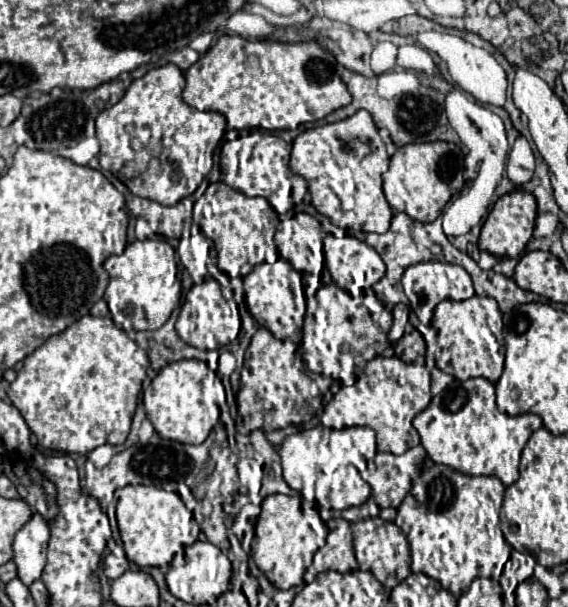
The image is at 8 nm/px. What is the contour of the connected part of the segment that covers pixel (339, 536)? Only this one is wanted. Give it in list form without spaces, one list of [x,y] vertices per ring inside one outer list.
[[[332,519],[328,521],[328,536],[326,545],[320,547],[314,555],[314,563],[306,570],[304,580],[311,583],[315,580],[320,571],[338,571],[338,573],[348,573],[358,569],[356,557],[354,557],[354,547],[352,547],[352,531],[350,523],[344,519]]]

